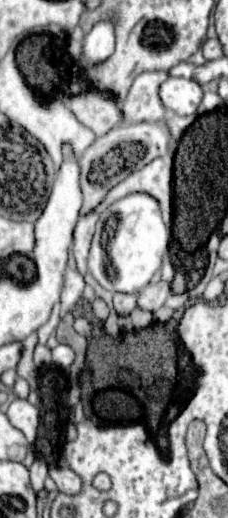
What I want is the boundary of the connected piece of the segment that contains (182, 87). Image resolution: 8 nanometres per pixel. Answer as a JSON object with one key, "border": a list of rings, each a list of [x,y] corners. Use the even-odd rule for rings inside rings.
{"border":[[[170,77],[160,85],[160,99],[162,105],[176,113],[176,115],[192,115],[196,113],[200,101],[202,101],[202,89],[192,79],[182,77]]]}

